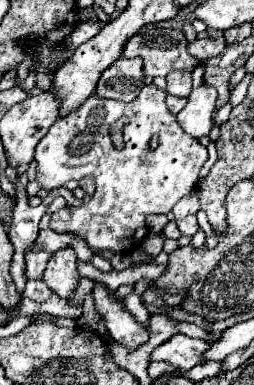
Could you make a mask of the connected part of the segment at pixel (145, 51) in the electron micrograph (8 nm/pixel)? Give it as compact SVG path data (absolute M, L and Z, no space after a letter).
M153 28L151 34L147 30L139 32L137 36L133 36L127 44L125 44L125 50L123 50L123 56L125 58L135 58L135 56L141 56L145 66L143 66L143 72L145 76L167 76L171 70L193 70L199 62L187 52L187 40L185 40L185 34L183 30L167 30L167 34L163 34L165 30L157 30Z

